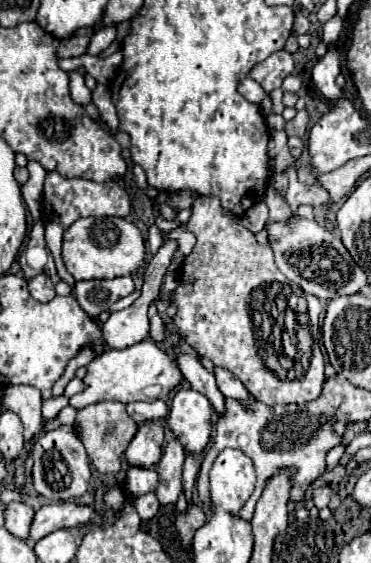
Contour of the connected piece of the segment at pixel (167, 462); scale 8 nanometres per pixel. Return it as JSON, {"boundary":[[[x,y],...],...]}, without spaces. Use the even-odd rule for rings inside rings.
{"boundary":[[[172,440],[164,446],[162,460],[158,464],[160,472],[160,486],[156,490],[160,504],[176,504],[182,494],[182,466],[184,466],[186,452],[180,442]]]}

